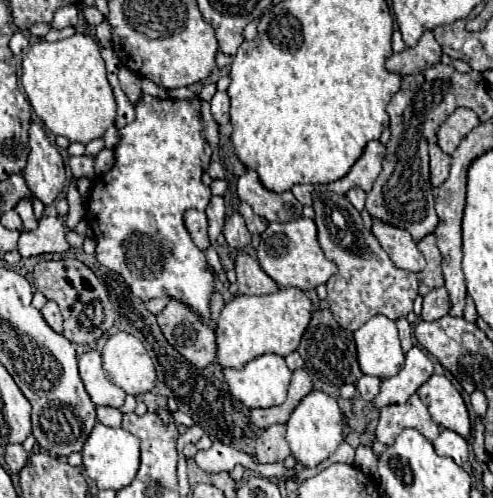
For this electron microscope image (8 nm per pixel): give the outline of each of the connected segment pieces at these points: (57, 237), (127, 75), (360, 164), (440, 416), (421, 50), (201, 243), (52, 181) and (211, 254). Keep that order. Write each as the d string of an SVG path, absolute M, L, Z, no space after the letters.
M57 217L39 219L37 229L23 231L19 239L19 253L23 259L41 253L63 253L69 249L65 239L65 227Z
M121 67L117 77L119 77L119 85L125 91L125 95L129 97L129 101L135 103L141 97L141 77L127 67Z
M369 141L359 161L351 167L351 171L329 185L319 185L319 189L331 189L335 193L345 195L351 187L361 187L363 191L371 191L375 179L381 173L381 163L385 157L385 145L381 141Z
M433 375L427 383L419 387L417 393L437 425L459 433L463 439L469 439L471 421L467 407L461 393L445 375Z
M425 31L415 47L409 47L401 53L393 53L387 59L387 69L399 75L415 75L435 65L439 57L441 57L441 45L435 41L431 31Z
M193 209L187 211L187 213L185 213L185 227L187 227L187 231L191 233L193 243L195 243L201 251L205 251L205 249L211 245L209 235L207 235L207 217L205 217L203 211L193 211Z
M31 123L29 127L31 155L23 169L23 177L27 181L29 191L35 193L39 201L51 205L65 187L65 165L63 157L55 145L51 145L39 123Z
M210 246L205 251L205 255L207 257L208 264L215 271L215 274L218 277L218 279L227 286L228 281L227 281L226 273L222 270L220 258L216 250L212 246Z

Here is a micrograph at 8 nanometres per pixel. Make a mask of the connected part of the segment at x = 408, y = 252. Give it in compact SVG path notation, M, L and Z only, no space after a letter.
M373 219L373 235L381 243L381 247L387 251L395 267L413 271L413 273L425 267L425 257L417 249L417 243L413 241L407 229L395 227L381 219Z

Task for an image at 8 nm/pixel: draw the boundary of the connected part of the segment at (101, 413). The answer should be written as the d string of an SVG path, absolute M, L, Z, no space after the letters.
M97 407L97 421L109 427L119 427L121 425L121 411L115 407Z

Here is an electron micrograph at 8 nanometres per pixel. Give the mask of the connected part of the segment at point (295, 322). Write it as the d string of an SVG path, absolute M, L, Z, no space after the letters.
M279 289L271 295L235 295L231 303L227 303L217 321L217 359L221 367L243 369L251 359L275 353L287 357L299 347L299 341L311 321L313 305L309 297L297 289Z

